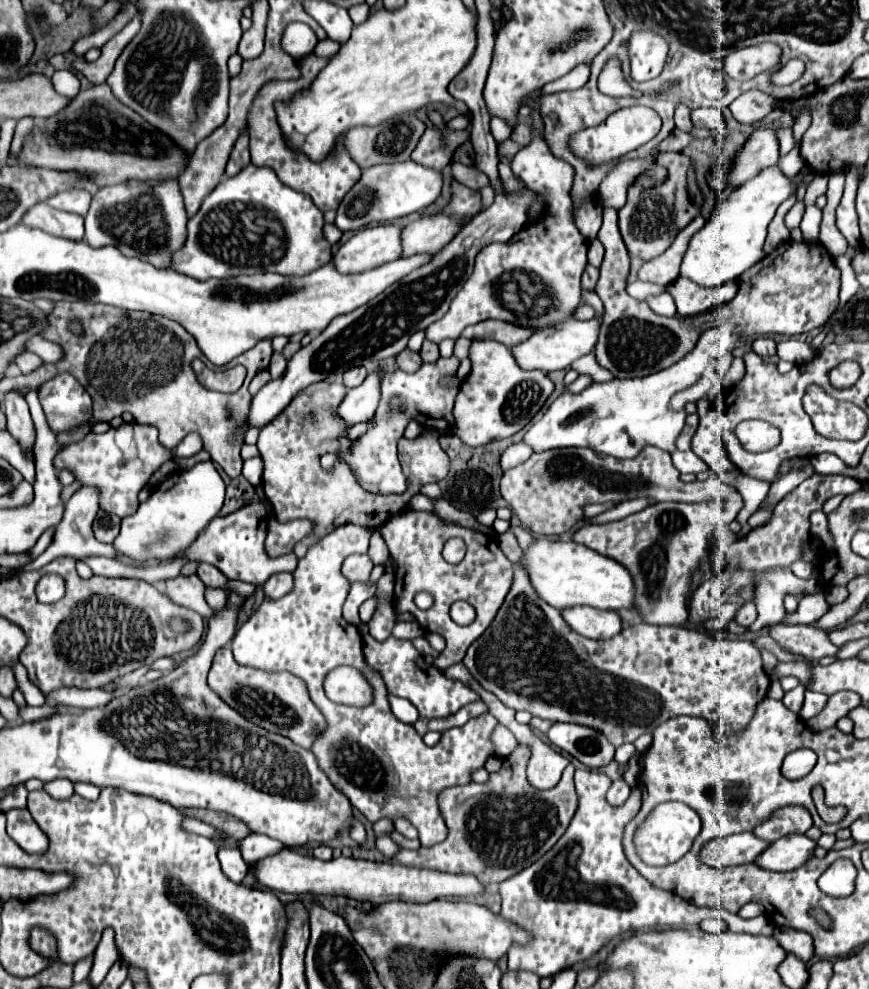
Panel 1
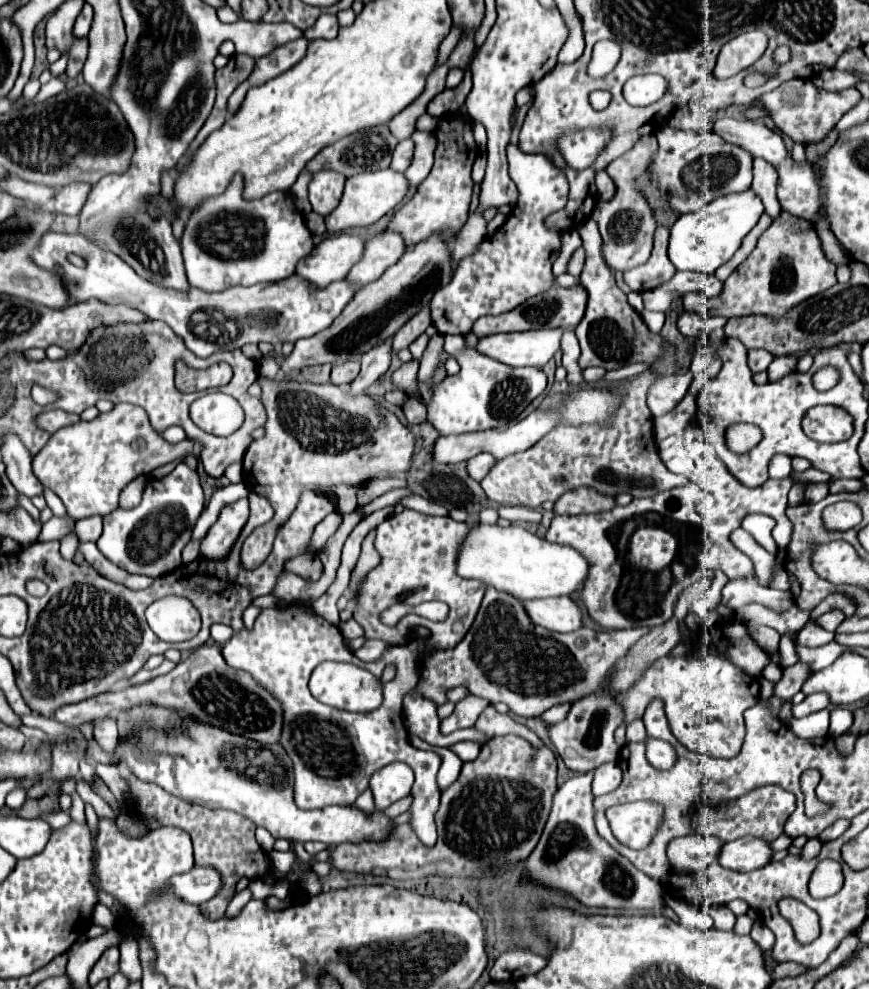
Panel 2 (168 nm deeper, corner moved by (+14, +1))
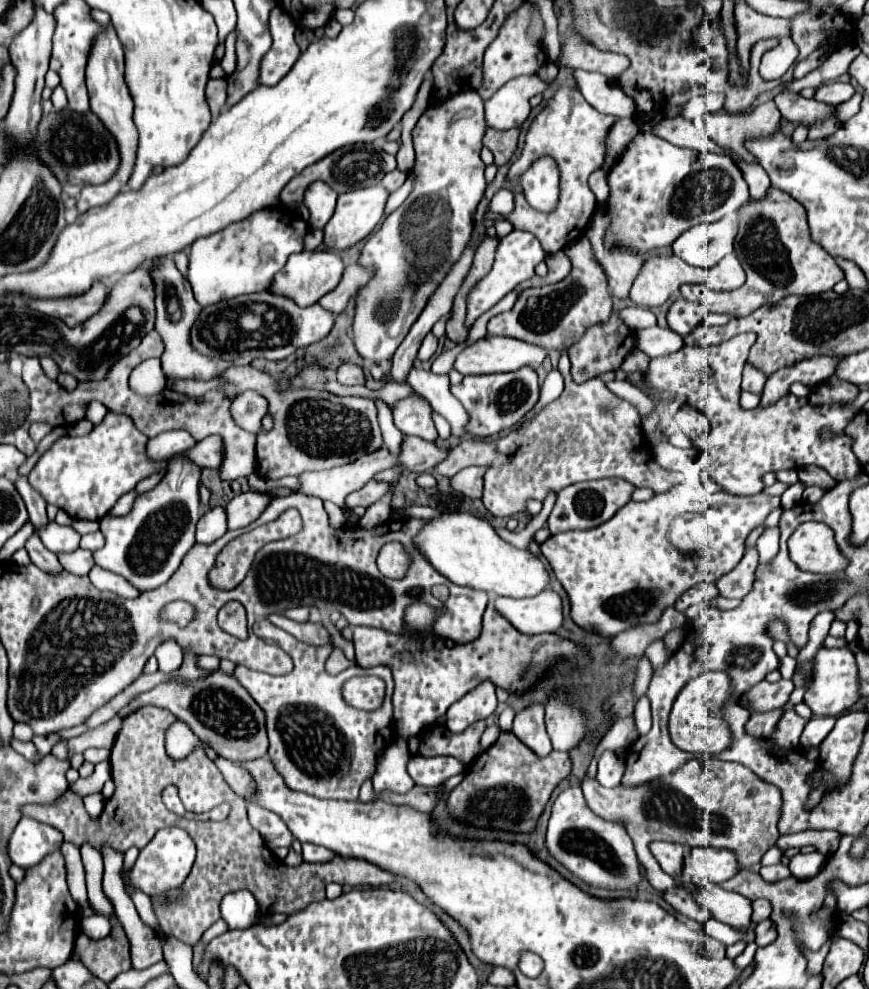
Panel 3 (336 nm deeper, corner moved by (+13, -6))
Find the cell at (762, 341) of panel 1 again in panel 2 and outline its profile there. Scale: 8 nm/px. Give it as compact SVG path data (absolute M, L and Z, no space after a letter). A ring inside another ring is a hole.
M754 348L754 350L748 350L748 366L752 372L762 372L768 368L768 364L772 362L772 354L762 350L762 348Z

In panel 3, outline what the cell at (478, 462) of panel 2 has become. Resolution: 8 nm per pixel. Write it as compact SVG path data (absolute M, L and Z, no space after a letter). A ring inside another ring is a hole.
M471 466L467 469L461 469L457 475L453 475L449 479L449 485L471 499L479 499L481 491L483 491L483 475L486 471L485 467Z

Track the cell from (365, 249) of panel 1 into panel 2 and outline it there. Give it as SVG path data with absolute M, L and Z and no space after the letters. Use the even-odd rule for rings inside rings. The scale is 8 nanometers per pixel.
M334 234L324 238L310 256L298 262L296 274L316 284L328 286L334 280L344 280L354 262L360 262L364 250L364 238L358 234Z

